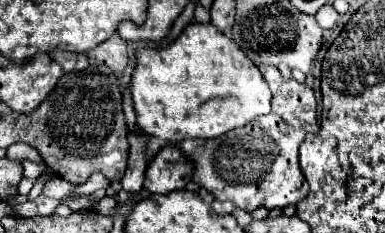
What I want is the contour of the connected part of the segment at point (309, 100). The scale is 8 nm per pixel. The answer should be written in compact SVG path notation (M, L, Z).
M261 65L259 69L273 93L273 109L269 115L253 119L245 127L233 129L217 139L189 139L181 143L181 149L195 163L193 181L197 181L207 191L211 191L217 201L233 201L239 209L247 213L253 213L261 205L265 205L267 209L275 209L275 207L283 209L287 205L297 205L299 201L303 201L303 197L307 197L309 183L299 167L299 145L303 143L307 133L319 133L317 103L315 103L313 89L305 83L297 83L295 79L285 79L277 67Z

